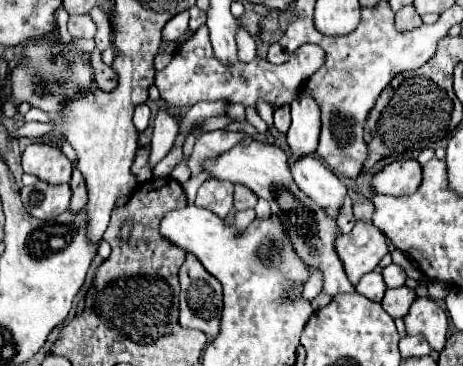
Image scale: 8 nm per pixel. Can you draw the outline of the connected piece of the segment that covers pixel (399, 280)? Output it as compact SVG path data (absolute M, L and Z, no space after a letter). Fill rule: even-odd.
M390 264L382 270L382 278L384 278L386 288L400 288L400 286L404 286L406 274L398 264Z

